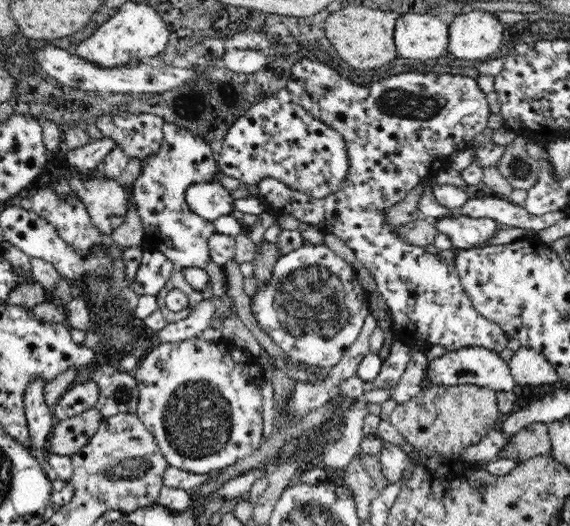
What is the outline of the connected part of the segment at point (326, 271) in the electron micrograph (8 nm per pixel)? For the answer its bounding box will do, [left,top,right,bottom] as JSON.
[251,243,370,368]

